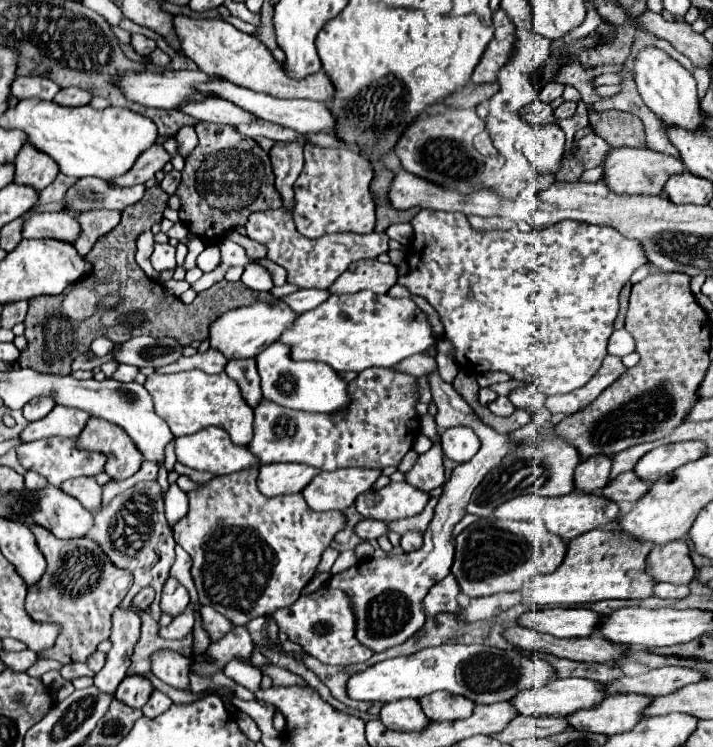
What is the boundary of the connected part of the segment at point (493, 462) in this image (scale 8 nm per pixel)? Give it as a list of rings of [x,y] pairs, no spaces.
[[[433,371],[429,375],[429,381],[431,381],[433,403],[437,407],[437,415],[435,415],[437,425],[443,429],[453,427],[453,425],[463,425],[463,427],[473,429],[481,441],[481,451],[471,461],[459,463],[453,469],[451,477],[443,483],[443,493],[435,507],[435,517],[425,531],[425,545],[419,551],[401,553],[401,555],[389,553],[381,559],[359,561],[357,565],[349,567],[347,571],[331,575],[329,585],[333,589],[341,589],[349,595],[351,611],[355,615],[357,641],[375,653],[405,643],[409,637],[413,637],[425,625],[423,599],[435,583],[443,581],[451,573],[453,527],[467,515],[465,507],[469,503],[473,489],[483,481],[483,477],[493,467],[497,467],[501,463],[501,459],[513,447],[513,433],[499,433],[493,427],[489,427],[487,423],[483,423],[481,417],[471,409],[471,405],[453,389],[451,383],[445,383],[437,371]]]

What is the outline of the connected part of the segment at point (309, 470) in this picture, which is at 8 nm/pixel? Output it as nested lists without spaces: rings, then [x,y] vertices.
[[[269,463],[259,469],[259,491],[265,497],[277,497],[285,493],[299,493],[321,471],[303,463]]]

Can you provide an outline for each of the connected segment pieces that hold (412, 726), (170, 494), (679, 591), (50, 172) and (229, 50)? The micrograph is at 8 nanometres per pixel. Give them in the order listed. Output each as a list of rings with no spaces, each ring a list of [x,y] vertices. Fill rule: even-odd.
[[[405,699],[405,701],[393,701],[383,705],[381,709],[381,721],[393,729],[393,731],[423,731],[431,725],[431,721],[425,717],[419,701]]]
[[[171,483],[165,493],[165,517],[169,525],[177,523],[181,515],[187,513],[187,495],[181,491],[177,483]]]
[[[657,583],[653,587],[655,597],[661,599],[681,599],[685,595],[689,595],[689,587],[679,587],[679,585],[671,585],[671,583]]]
[[[25,145],[21,153],[15,157],[15,183],[45,189],[45,185],[51,185],[57,175],[57,163],[33,145]]]
[[[175,15],[173,29],[175,29],[175,35],[179,37],[183,53],[189,59],[193,59],[203,73],[221,75],[235,85],[261,91],[273,97],[281,97],[281,99],[311,99],[321,103],[333,101],[335,87],[325,71],[313,73],[305,77],[303,81],[289,77],[285,71],[285,65],[279,63],[273,57],[273,53],[257,37],[235,29],[231,23],[223,19],[193,19],[187,15]]]

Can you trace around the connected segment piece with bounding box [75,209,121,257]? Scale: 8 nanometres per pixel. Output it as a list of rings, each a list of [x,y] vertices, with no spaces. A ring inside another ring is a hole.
[[[105,209],[103,211],[85,211],[85,213],[81,213],[77,217],[77,221],[81,223],[83,231],[81,231],[81,239],[77,239],[77,243],[75,243],[77,253],[81,257],[87,255],[101,235],[105,235],[111,229],[117,227],[119,217],[121,217],[121,213],[105,211]]]

